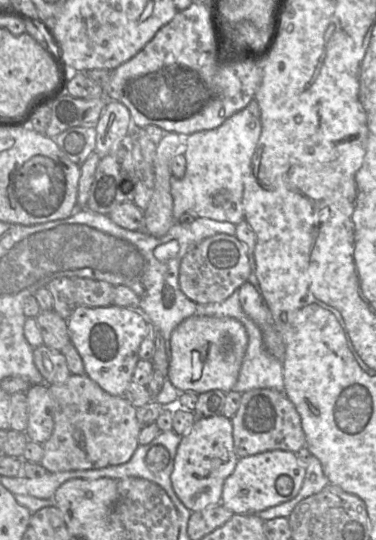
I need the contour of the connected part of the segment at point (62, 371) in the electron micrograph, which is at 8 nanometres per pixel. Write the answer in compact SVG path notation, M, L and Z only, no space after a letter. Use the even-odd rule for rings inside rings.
M44 344L33 349L34 363L47 385L62 384L71 375L64 355Z

